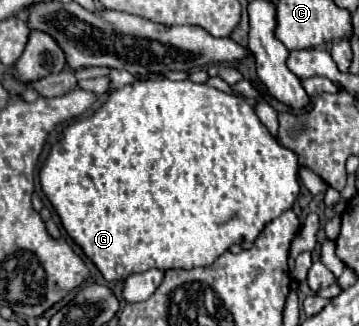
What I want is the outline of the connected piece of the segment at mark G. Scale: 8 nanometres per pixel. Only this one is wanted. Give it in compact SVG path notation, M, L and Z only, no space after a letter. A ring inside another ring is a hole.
M137 81L133 85L125 85L123 89L111 93L103 105L99 105L93 113L75 119L71 125L63 129L63 137L51 147L41 171L39 183L53 209L57 211L61 225L67 235L83 249L83 253L95 263L101 275L107 281L123 281L129 275L149 271L153 267L161 271L169 269L193 269L211 265L223 251L227 251L235 243L255 241L263 231L267 221L279 217L279 213L291 209L299 195L299 179L297 179L297 157L289 149L285 149L273 135L269 135L267 127L257 119L251 103L241 95L227 95L211 85L199 85L193 81Z

